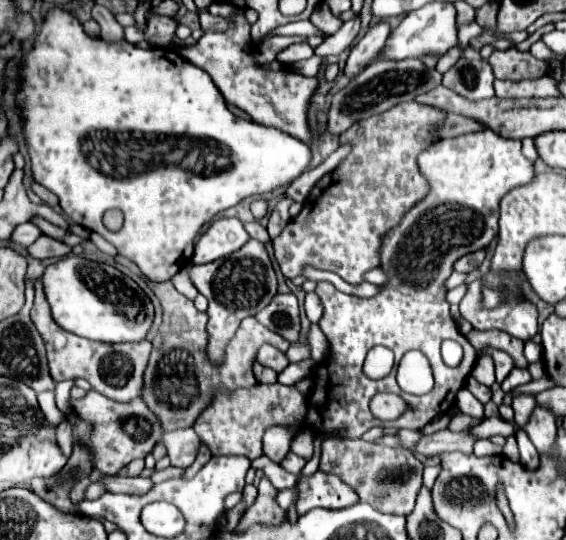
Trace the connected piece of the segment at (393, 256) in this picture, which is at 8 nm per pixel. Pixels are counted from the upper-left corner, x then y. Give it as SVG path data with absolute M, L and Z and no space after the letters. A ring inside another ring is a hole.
M480 130L438 140L418 156L418 166L430 182L430 192L428 198L418 202L404 216L400 226L384 236L380 258L388 282L380 286L380 294L374 298L358 298L338 292L328 282L318 282L316 294L324 304L320 328L330 342L332 354L316 368L316 388L324 384L328 390L326 412L318 416L318 398L312 396L304 420L304 426L314 428L316 434L328 432L346 438L360 438L374 424L420 430L434 416L452 410L456 392L464 386L478 358L476 348L450 320L450 306L444 298L444 282L452 274L452 264L460 256L486 248L492 242L496 236L500 200L516 186L526 186L534 180L534 164L522 154L520 140L500 138L492 130ZM446 338L456 340L464 348L464 358L458 368L448 368L440 358L440 344ZM378 344L394 352L396 364L408 350L416 348L424 352L434 370L434 388L424 396L402 392L396 382L396 366L382 380L368 378L362 372L362 364L368 350ZM378 392L394 392L414 410L408 410L398 420L378 422L370 412L370 400Z

